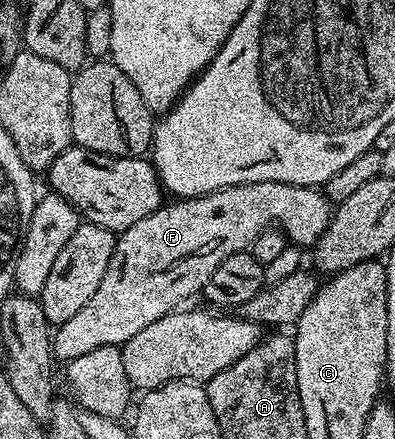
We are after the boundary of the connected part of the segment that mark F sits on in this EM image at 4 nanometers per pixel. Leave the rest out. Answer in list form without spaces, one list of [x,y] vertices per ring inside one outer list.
[[[255,182],[254,184],[240,184],[239,186],[231,186],[230,188],[219,188],[216,192],[207,194],[206,196],[196,196],[190,200],[181,200],[180,202],[169,202],[160,208],[156,208],[151,214],[147,214],[147,218],[139,218],[139,222],[135,222],[135,226],[131,226],[128,230],[117,236],[117,245],[111,254],[111,262],[107,262],[107,274],[103,274],[103,282],[99,282],[99,290],[95,290],[95,295],[91,297],[91,302],[87,302],[87,306],[83,306],[79,311],[67,318],[67,322],[56,325],[53,337],[53,354],[58,361],[68,362],[79,358],[79,354],[88,354],[90,350],[95,350],[99,346],[118,346],[125,344],[131,338],[135,338],[135,334],[139,334],[139,330],[151,326],[151,322],[159,322],[159,318],[163,318],[169,312],[176,312],[182,307],[184,300],[189,300],[193,295],[200,293],[205,283],[211,278],[212,274],[224,259],[229,255],[239,254],[240,252],[252,249],[255,238],[259,238],[259,234],[266,230],[272,229],[274,225],[280,231],[284,232],[290,241],[293,240],[297,244],[306,244],[312,246],[323,234],[323,230],[327,230],[329,218],[331,215],[331,205],[324,191],[318,190],[313,186],[304,184],[284,184],[283,182]]]

